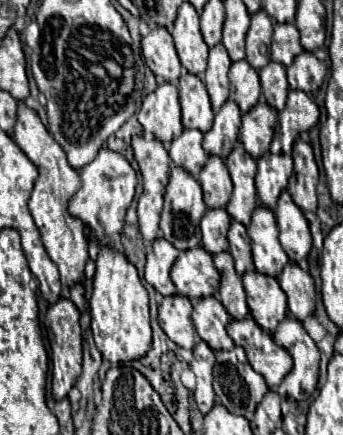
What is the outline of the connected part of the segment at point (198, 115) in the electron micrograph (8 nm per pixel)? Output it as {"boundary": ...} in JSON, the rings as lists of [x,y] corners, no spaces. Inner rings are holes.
{"boundary":[[[182,73],[178,81],[180,105],[182,105],[182,123],[186,129],[198,129],[202,133],[210,131],[214,113],[210,105],[210,97],[200,77]]]}

